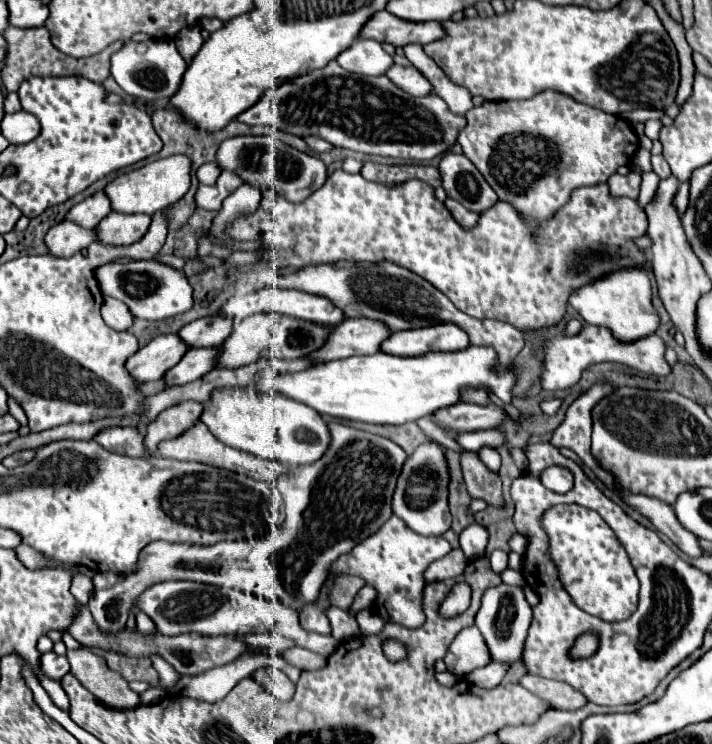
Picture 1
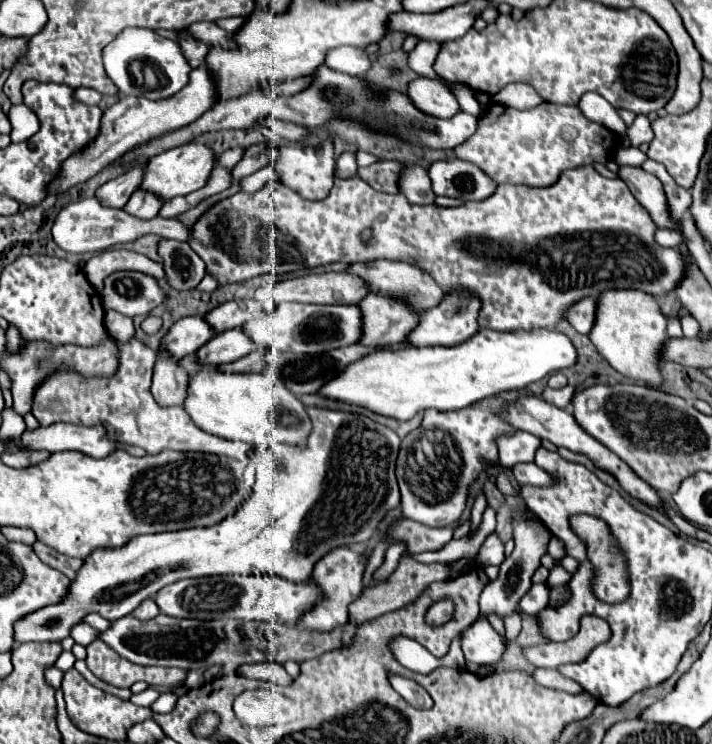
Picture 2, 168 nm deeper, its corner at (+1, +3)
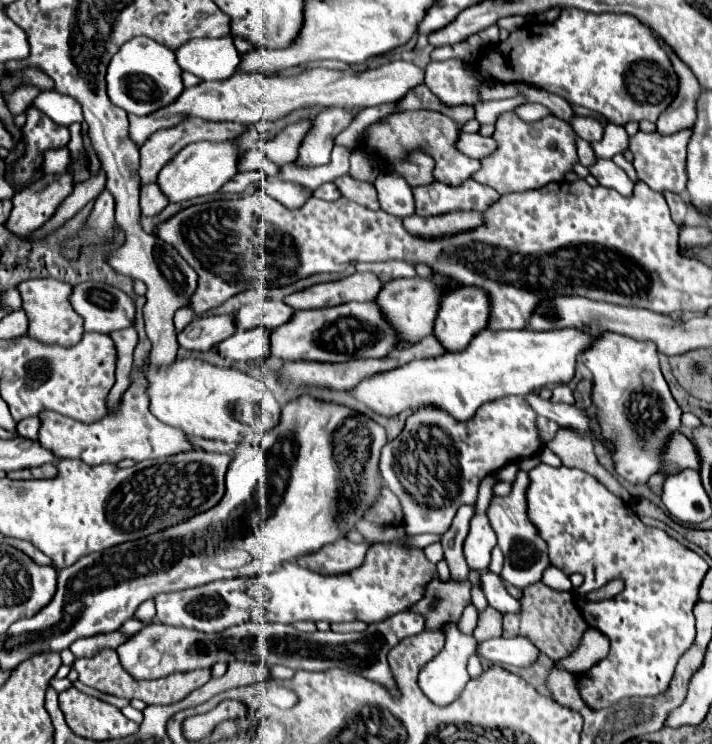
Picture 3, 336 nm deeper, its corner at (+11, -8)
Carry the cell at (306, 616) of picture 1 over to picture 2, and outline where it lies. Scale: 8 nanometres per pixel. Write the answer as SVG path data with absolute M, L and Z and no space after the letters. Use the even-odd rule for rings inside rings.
M349 545L349 547L341 547L341 549L333 549L331 553L327 553L313 569L313 581L315 585L321 589L321 599L319 603L307 611L297 625L303 625L305 629L319 629L319 631L329 631L331 627L339 627L347 623L347 607L349 601L355 601L355 597L359 597L361 593L361 579L363 579L363 561L359 559L359 555L365 551L365 545Z

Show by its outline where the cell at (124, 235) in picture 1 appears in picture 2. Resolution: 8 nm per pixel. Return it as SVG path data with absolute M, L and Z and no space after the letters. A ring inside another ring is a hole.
M137 189L131 195L131 199L127 201L127 205L123 207L123 211L131 213L133 217L139 217L139 219L153 219L159 213L161 205L163 205L163 201L159 201L159 197Z

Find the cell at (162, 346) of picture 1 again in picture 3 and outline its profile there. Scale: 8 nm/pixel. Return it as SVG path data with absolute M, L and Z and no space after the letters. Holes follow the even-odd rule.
M219 314L219 316L211 316L211 318L193 318L191 324L179 332L177 342L179 346L187 348L187 350L209 350L215 344L219 344L221 340L233 336L235 328L235 316L227 316L227 314Z

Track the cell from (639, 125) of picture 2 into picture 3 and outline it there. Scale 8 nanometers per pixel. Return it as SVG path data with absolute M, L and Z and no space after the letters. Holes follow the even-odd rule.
M607 124L605 126L605 136L601 142L593 142L591 148L597 158L611 158L623 150L627 150L627 132L623 126L617 124Z

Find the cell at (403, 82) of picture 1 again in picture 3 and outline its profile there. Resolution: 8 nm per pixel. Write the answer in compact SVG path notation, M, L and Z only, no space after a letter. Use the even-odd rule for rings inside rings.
M433 110L399 112L393 118L383 120L375 128L365 128L365 132L367 132L365 144L371 150L377 150L381 156L385 156L385 160L399 160L399 156L403 158L411 148L423 148L425 152L433 154L433 158L435 158L435 170L433 170L435 180L457 186L457 184L463 184L465 180L469 180L473 176L473 172L477 172L477 168L481 168L479 160L467 158L463 152L457 150L457 146L455 146L457 136L459 136L457 128L459 128L457 122L441 112L433 112Z

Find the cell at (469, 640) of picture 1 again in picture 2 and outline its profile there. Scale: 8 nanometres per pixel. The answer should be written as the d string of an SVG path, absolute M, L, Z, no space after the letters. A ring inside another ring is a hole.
M479 617L471 627L463 631L461 649L463 649L465 661L477 663L477 665L497 663L505 653L505 645L499 633L483 617Z

